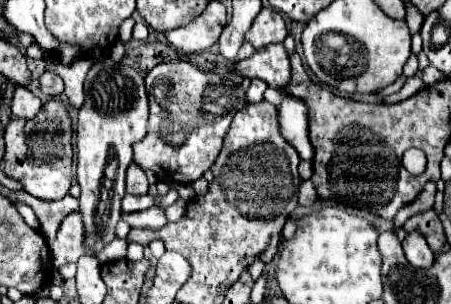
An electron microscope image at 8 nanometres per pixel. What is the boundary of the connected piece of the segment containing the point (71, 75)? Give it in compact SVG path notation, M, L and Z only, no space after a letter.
M78 60L76 64L64 68L62 64L45 64L46 70L54 70L56 74L62 76L64 80L64 94L68 97L68 102L71 107L80 109L85 100L84 81L86 79L86 70L90 70L94 62L88 60Z

